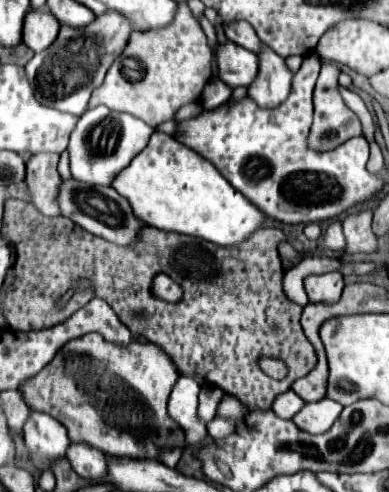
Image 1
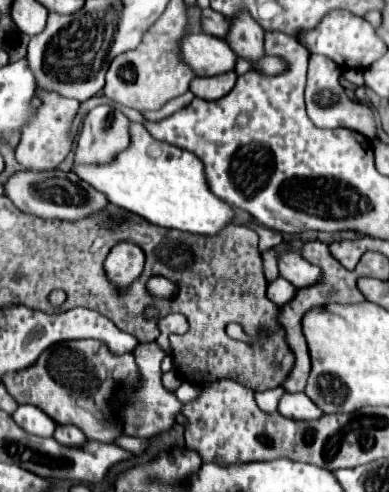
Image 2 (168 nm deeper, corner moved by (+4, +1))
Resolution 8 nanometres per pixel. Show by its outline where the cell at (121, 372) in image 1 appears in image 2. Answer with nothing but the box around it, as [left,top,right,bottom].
[2,340,136,442]

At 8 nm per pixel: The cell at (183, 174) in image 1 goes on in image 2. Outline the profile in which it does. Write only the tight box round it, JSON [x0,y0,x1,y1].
[72,122,234,234]

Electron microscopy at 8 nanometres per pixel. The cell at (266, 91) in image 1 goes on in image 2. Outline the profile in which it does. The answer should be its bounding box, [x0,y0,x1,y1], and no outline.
[228,14,264,60]

